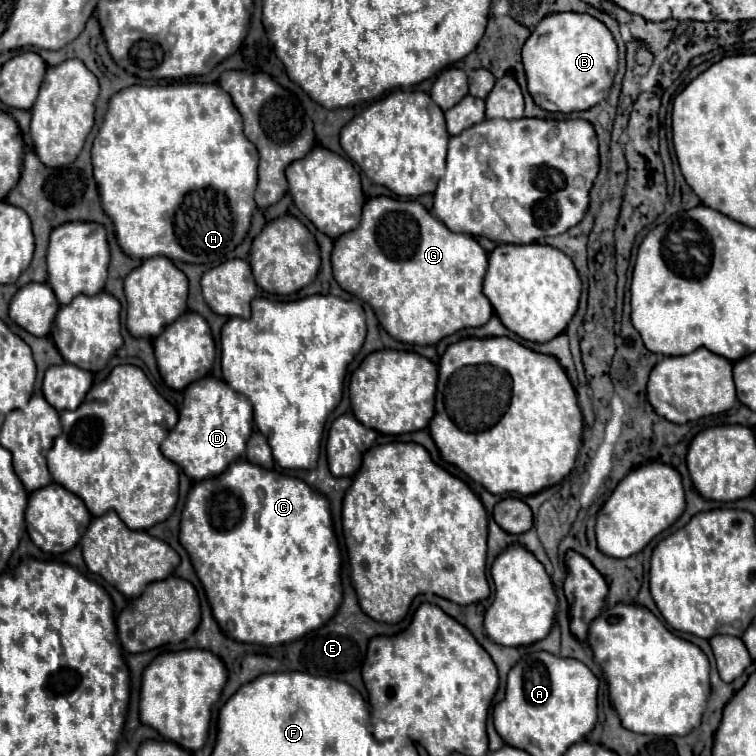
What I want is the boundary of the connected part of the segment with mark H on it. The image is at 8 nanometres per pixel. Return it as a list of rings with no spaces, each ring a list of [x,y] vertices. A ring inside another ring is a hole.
[[[182,82],[182,84],[168,84],[168,86],[132,86],[126,90],[120,90],[112,96],[108,112],[104,116],[104,124],[94,140],[92,146],[92,164],[94,174],[100,190],[100,200],[104,206],[104,212],[112,218],[118,242],[122,250],[128,256],[134,258],[152,258],[152,256],[168,256],[170,260],[182,260],[190,264],[220,264],[228,260],[234,252],[234,248],[242,242],[250,228],[252,212],[256,208],[254,204],[254,188],[256,188],[256,168],[258,168],[258,150],[242,132],[242,116],[238,108],[234,106],[228,92],[224,92],[218,84],[194,84],[194,82]]]

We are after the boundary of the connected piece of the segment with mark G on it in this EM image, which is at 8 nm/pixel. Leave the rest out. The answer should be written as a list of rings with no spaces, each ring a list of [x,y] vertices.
[[[390,196],[370,198],[364,204],[358,228],[334,240],[332,268],[338,284],[368,302],[382,328],[402,342],[438,344],[444,336],[468,326],[482,326],[492,316],[492,304],[482,292],[482,280],[488,268],[484,248],[470,234],[448,230],[418,200],[394,200]]]

